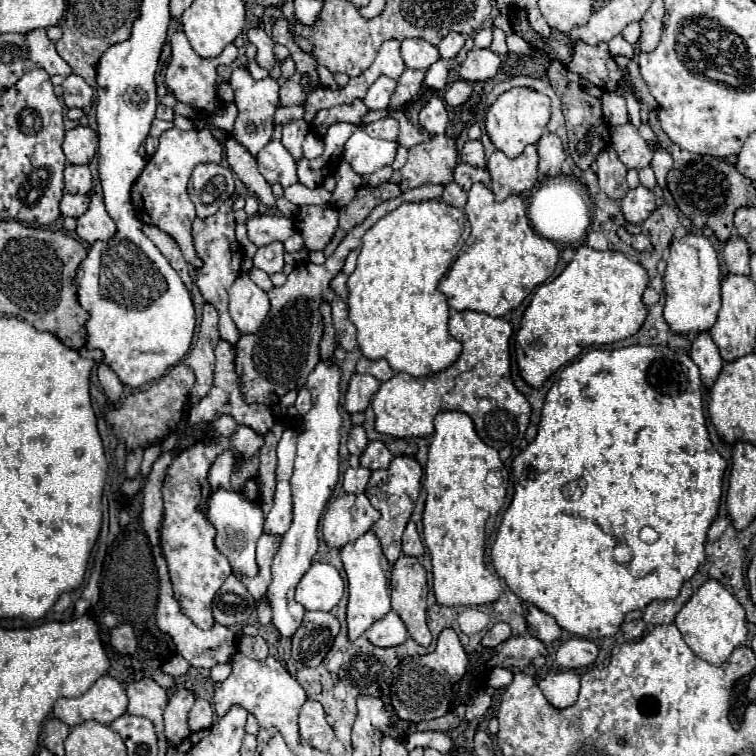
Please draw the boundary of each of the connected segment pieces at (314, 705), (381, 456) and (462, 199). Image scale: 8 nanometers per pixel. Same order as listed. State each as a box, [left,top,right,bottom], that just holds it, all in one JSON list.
[[299,700,335,752],[359,440,393,470],[441,182,467,208]]

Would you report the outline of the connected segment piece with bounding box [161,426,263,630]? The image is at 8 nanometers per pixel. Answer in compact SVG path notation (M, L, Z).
M239 426L231 438L219 438L215 442L197 442L183 450L167 470L163 482L163 502L165 502L165 516L161 524L161 548L169 564L169 576L173 582L175 598L181 602L183 612L203 630L215 624L211 602L225 578L231 574L231 566L227 558L215 550L215 528L203 514L199 514L197 506L207 494L211 494L211 486L207 482L209 468L217 454L223 450L233 450L239 458L251 458L263 446L263 436L253 432L249 426Z

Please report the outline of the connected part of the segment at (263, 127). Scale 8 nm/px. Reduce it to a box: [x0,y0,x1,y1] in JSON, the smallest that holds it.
[231,68,279,156]

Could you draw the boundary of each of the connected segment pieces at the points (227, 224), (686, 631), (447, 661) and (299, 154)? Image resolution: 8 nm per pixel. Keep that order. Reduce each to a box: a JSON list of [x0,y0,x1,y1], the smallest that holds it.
[[193,200,243,344],[675,580,747,664],[391,628,469,724],[281,120,307,160]]

